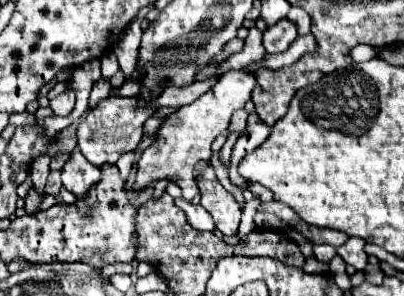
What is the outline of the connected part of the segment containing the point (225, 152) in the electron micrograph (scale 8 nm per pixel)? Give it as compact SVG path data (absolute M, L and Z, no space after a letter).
M232 132L232 134L228 134L228 140L224 142L224 146L220 148L220 160L224 162L224 166L230 166L230 156L232 156L232 148L234 148L234 144L236 144L236 140L238 140L238 136L242 136L244 132Z

